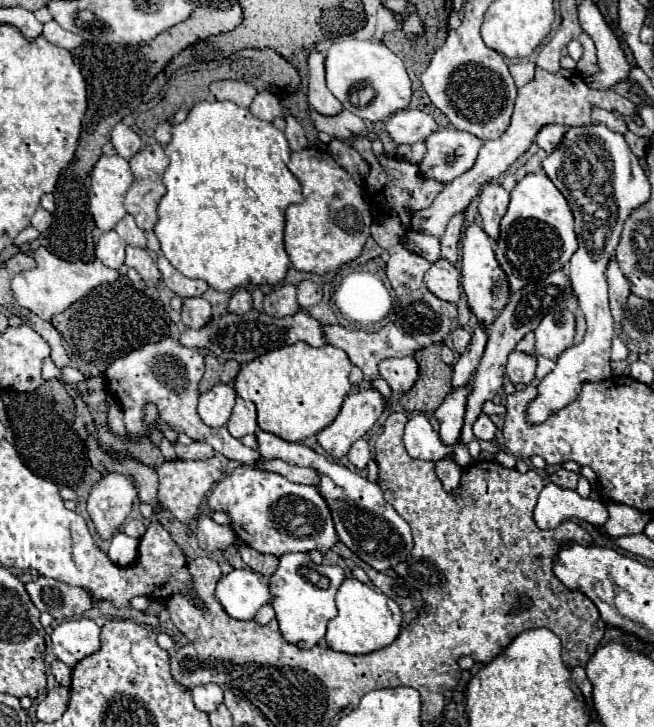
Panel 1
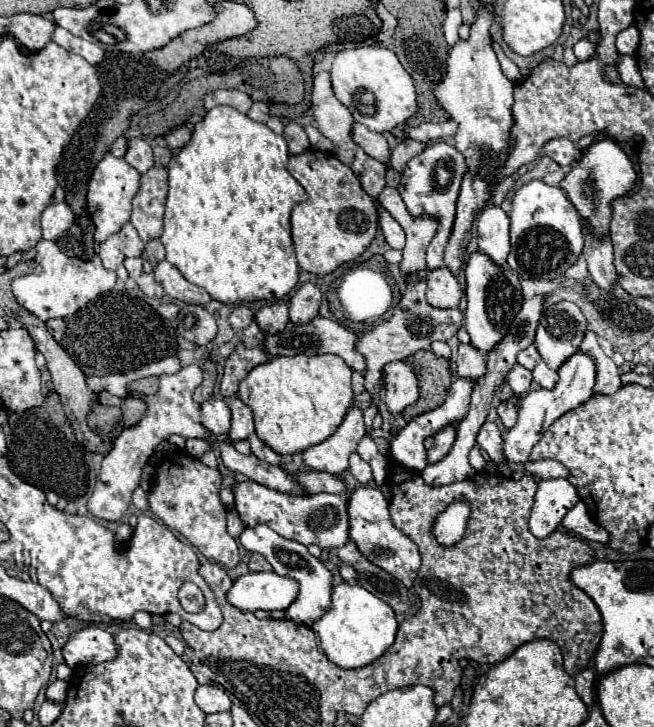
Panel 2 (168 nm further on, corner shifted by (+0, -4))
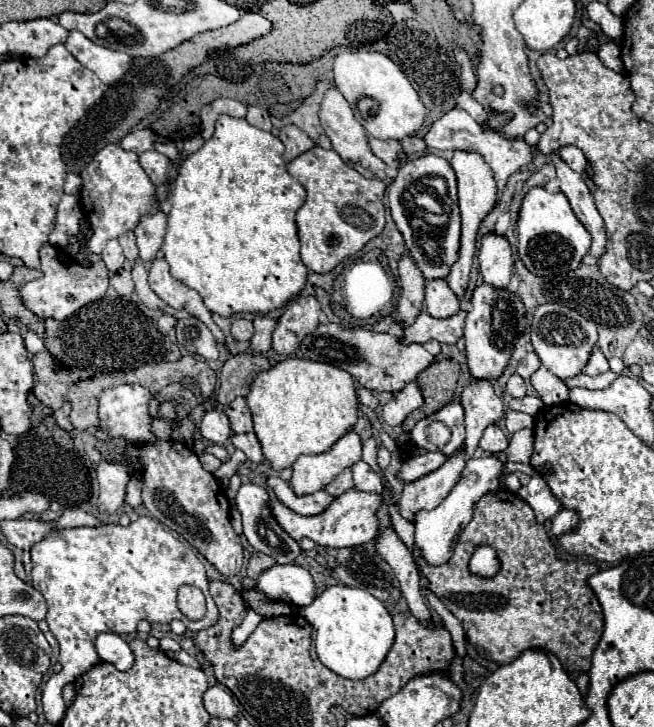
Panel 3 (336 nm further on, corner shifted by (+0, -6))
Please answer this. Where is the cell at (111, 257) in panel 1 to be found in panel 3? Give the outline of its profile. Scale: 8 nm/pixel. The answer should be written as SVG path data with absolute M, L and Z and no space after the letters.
M109 240L109 242L107 242L107 246L105 246L103 252L101 252L101 258L103 258L103 262L107 264L109 272L117 272L117 270L123 266L123 262L125 262L125 256L123 256L121 246L119 246L117 240Z

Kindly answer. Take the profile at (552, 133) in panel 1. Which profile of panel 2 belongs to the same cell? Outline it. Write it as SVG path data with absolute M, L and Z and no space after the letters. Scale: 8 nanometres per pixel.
M553 138L543 146L543 154L555 160L559 166L567 168L577 156L577 148L569 138Z

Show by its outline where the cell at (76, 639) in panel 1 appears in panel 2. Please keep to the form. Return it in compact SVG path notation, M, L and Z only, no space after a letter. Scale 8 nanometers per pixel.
M85 626L69 636L61 654L69 668L77 668L113 660L117 656L117 648L111 632L97 626Z

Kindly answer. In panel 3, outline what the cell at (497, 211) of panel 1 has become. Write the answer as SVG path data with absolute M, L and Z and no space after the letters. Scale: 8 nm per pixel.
M489 234L481 242L479 252L479 272L485 284L493 284L493 288L507 288L511 280L513 254L511 246L503 236Z

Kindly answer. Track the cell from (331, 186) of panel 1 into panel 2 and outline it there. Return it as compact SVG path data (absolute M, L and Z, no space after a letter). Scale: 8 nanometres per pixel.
M307 150L289 156L289 174L305 188L307 200L291 210L291 234L299 268L317 276L331 274L345 262L359 258L377 232L377 210L351 168L341 164L331 152Z

